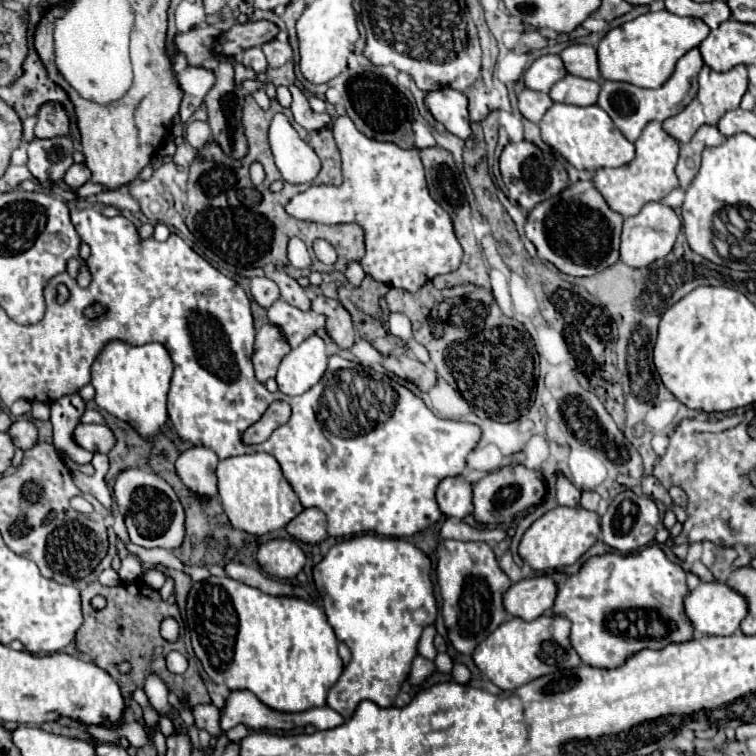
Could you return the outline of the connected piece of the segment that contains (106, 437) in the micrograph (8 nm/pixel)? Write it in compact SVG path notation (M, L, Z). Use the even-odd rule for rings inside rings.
M79 424L73 432L73 440L77 442L77 446L89 452L103 452L103 454L107 454L115 444L113 432L103 424Z

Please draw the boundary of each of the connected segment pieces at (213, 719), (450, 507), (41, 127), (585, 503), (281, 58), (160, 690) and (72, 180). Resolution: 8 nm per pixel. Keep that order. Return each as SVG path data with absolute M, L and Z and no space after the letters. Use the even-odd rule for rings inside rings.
M201 704L201 708L193 708L195 716L195 726L205 728L211 736L219 738L221 728L219 728L219 710L213 704Z
M461 476L441 480L441 484L437 486L437 492L435 492L435 500L437 500L441 514L445 514L449 518L461 520L473 512L471 484L467 480L463 480Z
M47 102L41 106L41 112L37 116L35 136L37 138L55 138L55 136L67 136L69 134L69 116L65 108L57 102Z
M585 490L585 492L581 492L581 502L579 502L579 504L581 504L583 508L587 508L587 510L597 510L599 500L601 500L601 496L599 496L597 492Z
M277 34L271 42L265 42L261 46L261 50L267 56L269 68L281 68L293 56L293 50L291 50L291 46L287 42L287 34Z
M155 674L147 676L145 692L147 692L149 700L151 700L151 706L153 706L161 716L167 716L167 718L171 718L171 720L177 718L175 714L171 714L171 704L169 704L169 698L167 698L169 692L167 692L165 684L163 684Z
M73 164L67 172L65 172L65 184L71 188L71 190L77 190L79 186L83 186L87 180L91 178L91 172L85 164Z

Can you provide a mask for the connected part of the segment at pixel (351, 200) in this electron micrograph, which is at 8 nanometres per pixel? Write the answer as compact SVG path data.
M359 132L359 136L341 138L337 144L341 155L343 184L339 188L330 188L322 184L311 186L307 192L297 194L289 204L287 212L297 220L313 220L323 224L339 224L339 222L357 222L365 228L365 246L367 252L361 260L363 270L377 282L383 282L393 288L401 288L405 292L417 292L425 282L433 280L439 274L449 274L459 268L463 250L453 232L453 222L449 214L431 198L423 162L419 156L419 148L403 150L393 142L377 142Z

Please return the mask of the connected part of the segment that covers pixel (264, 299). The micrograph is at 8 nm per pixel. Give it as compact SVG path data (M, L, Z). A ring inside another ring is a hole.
M253 278L251 280L251 296L261 308L269 308L279 298L279 288L269 278Z

